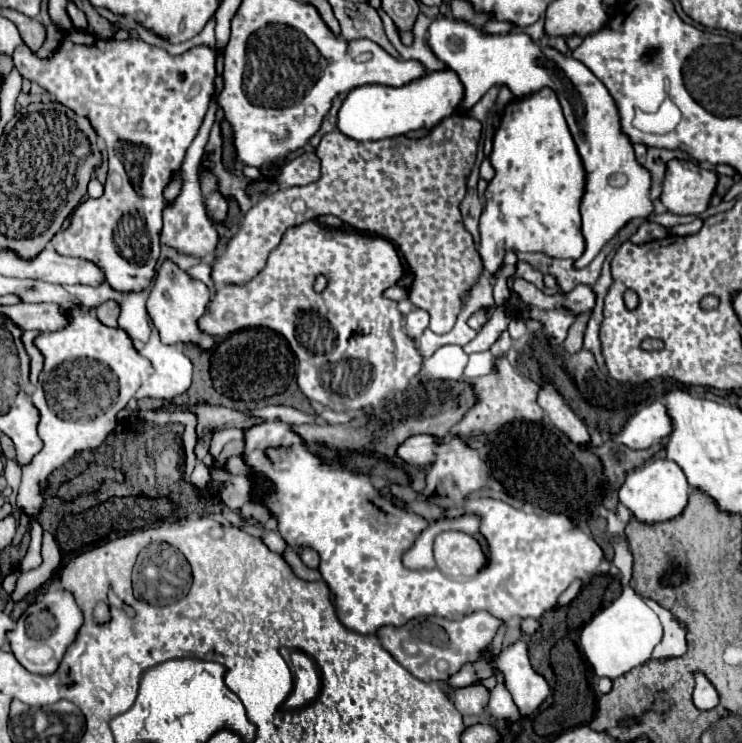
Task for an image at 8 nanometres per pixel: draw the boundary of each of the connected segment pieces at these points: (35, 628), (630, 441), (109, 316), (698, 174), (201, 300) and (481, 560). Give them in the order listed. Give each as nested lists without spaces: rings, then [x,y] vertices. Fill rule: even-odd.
[[[52,586],[38,602],[34,602],[22,614],[22,618],[16,622],[16,628],[8,634],[8,640],[12,644],[12,654],[32,674],[42,674],[42,676],[54,674],[54,670],[58,670],[58,664],[60,664],[66,648],[78,636],[82,622],[84,622],[84,614],[82,614],[80,606],[76,604],[74,596],[60,586]],[[32,650],[46,650],[46,654],[42,660],[32,660],[30,658]]]
[[[652,402],[628,418],[626,426],[612,436],[614,442],[624,444],[628,448],[650,448],[670,434],[672,420],[666,414],[666,406],[662,402]]]
[[[104,302],[102,306],[96,308],[96,316],[98,320],[108,326],[108,328],[116,328],[118,326],[118,314],[120,314],[120,306],[116,302]]]
[[[670,160],[664,176],[664,206],[668,212],[686,216],[702,214],[716,188],[718,174],[696,166],[692,160]]]
[[[164,260],[160,270],[158,270],[156,282],[150,290],[146,310],[148,310],[154,326],[158,328],[162,342],[166,342],[166,344],[194,342],[200,348],[208,350],[208,348],[214,346],[214,340],[208,334],[200,332],[200,328],[196,324],[198,318],[208,310],[208,302],[210,302],[210,290],[208,290],[206,284],[202,284],[200,280],[190,278],[188,272],[178,268],[172,260]]]
[[[442,532],[436,536],[434,558],[446,576],[474,576],[486,564],[482,546],[464,532]]]

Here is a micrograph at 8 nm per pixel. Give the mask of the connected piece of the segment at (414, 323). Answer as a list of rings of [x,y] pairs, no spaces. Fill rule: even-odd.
[[[414,308],[414,310],[406,316],[406,332],[408,332],[408,336],[418,338],[426,328],[428,328],[428,314],[426,314],[426,310]]]

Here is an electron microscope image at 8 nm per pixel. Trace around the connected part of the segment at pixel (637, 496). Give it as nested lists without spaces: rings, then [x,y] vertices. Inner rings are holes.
[[[656,458],[644,468],[638,468],[630,472],[620,488],[620,502],[640,520],[640,522],[664,522],[670,518],[676,518],[686,508],[690,494],[690,484],[686,480],[686,474],[676,462],[670,462],[668,458]]]

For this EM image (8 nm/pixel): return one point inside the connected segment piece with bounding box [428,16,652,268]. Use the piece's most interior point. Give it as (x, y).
(617, 187)

